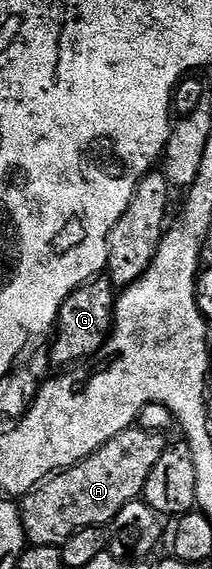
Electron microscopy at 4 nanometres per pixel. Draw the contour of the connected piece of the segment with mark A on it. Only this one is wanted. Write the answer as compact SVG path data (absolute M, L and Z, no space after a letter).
M135 426L104 442L100 450L76 466L43 480L20 500L27 541L33 546L61 546L76 530L109 525L124 506L145 493L148 474L152 474L152 466L160 462L160 454L164 454L167 443L163 433L146 432Z

